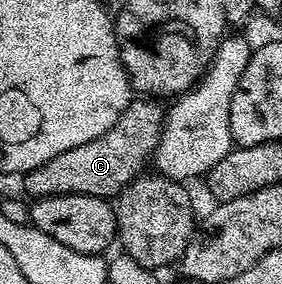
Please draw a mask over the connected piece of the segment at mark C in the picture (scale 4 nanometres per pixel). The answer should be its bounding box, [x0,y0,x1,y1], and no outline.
[24,97,167,200]

